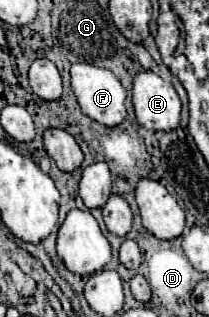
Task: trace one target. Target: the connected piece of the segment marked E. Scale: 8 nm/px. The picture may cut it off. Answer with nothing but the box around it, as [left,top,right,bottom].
[132,71,182,131]

